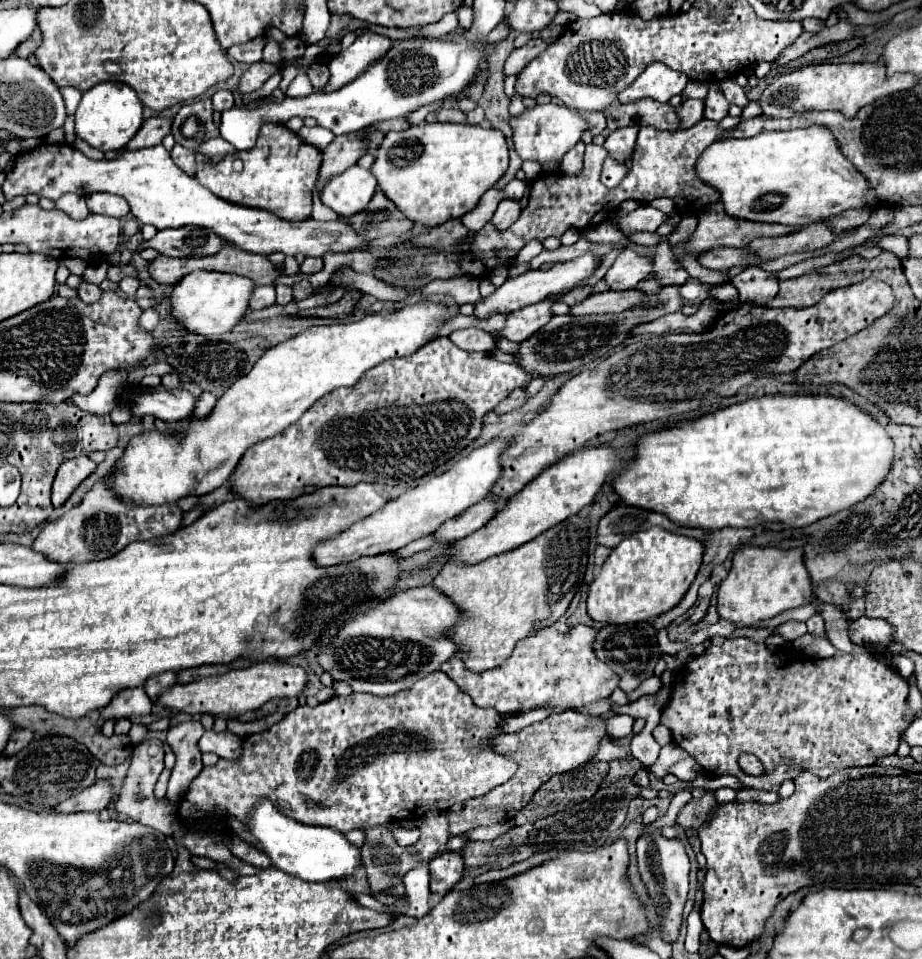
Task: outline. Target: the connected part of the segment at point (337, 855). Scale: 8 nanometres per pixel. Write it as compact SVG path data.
M258 797L244 819L244 831L254 839L254 845L268 855L272 865L288 875L300 877L304 881L330 881L344 879L352 875L354 867L360 863L360 849L346 841L340 831L330 831L328 827L314 827L298 823L286 817L268 797Z

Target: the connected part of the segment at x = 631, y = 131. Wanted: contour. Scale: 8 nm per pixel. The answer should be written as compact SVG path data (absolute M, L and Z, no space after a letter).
M626 127L626 131L612 131L610 137L606 139L604 147L610 155L620 153L620 155L624 155L626 161L630 161L632 153L634 153L634 145L636 145L636 135L638 135L638 127Z

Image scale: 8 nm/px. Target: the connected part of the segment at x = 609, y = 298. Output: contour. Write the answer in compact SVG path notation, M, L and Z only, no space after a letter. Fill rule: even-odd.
M640 289L594 293L582 303L570 307L572 315L620 315L626 309L634 309L644 301L646 293Z

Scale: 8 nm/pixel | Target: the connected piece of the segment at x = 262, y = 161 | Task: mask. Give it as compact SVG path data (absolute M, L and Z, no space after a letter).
M264 123L252 149L228 153L216 165L206 167L202 155L196 155L196 161L196 179L220 199L230 199L230 203L234 201L246 207L266 207L290 221L310 217L312 189L322 163L322 151L300 141L298 135L282 123Z

